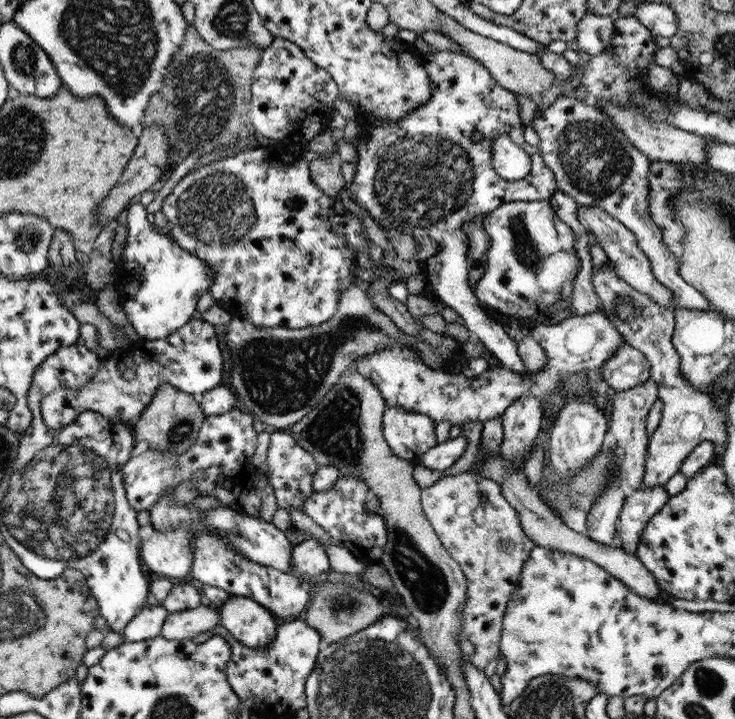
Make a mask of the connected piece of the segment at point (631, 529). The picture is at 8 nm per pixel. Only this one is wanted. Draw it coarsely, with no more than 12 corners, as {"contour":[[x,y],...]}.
{"contour":[[665,485],[632,492],[617,521],[619,546],[636,554],[644,527],[669,500]]}

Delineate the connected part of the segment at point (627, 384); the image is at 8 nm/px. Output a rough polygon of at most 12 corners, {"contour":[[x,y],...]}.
{"contour":[[624,342],[601,368],[616,391],[646,383],[651,367]]}

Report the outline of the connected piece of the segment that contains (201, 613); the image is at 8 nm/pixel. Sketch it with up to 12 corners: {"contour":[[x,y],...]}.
{"contour":[[212,605],[166,613],[161,636],[194,639],[220,624]]}

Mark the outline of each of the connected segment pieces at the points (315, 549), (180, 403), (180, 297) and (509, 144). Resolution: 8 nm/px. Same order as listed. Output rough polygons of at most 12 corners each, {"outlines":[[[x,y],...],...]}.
{"outlines":[[[314,537],[293,547],[296,574],[314,579],[331,568],[328,552]],[[161,383],[134,423],[138,443],[182,454],[206,417],[198,397]],[[138,199],[112,283],[139,338],[196,316],[214,274]],[[502,134],[492,144],[499,177],[518,181],[530,173],[524,148]]]}

